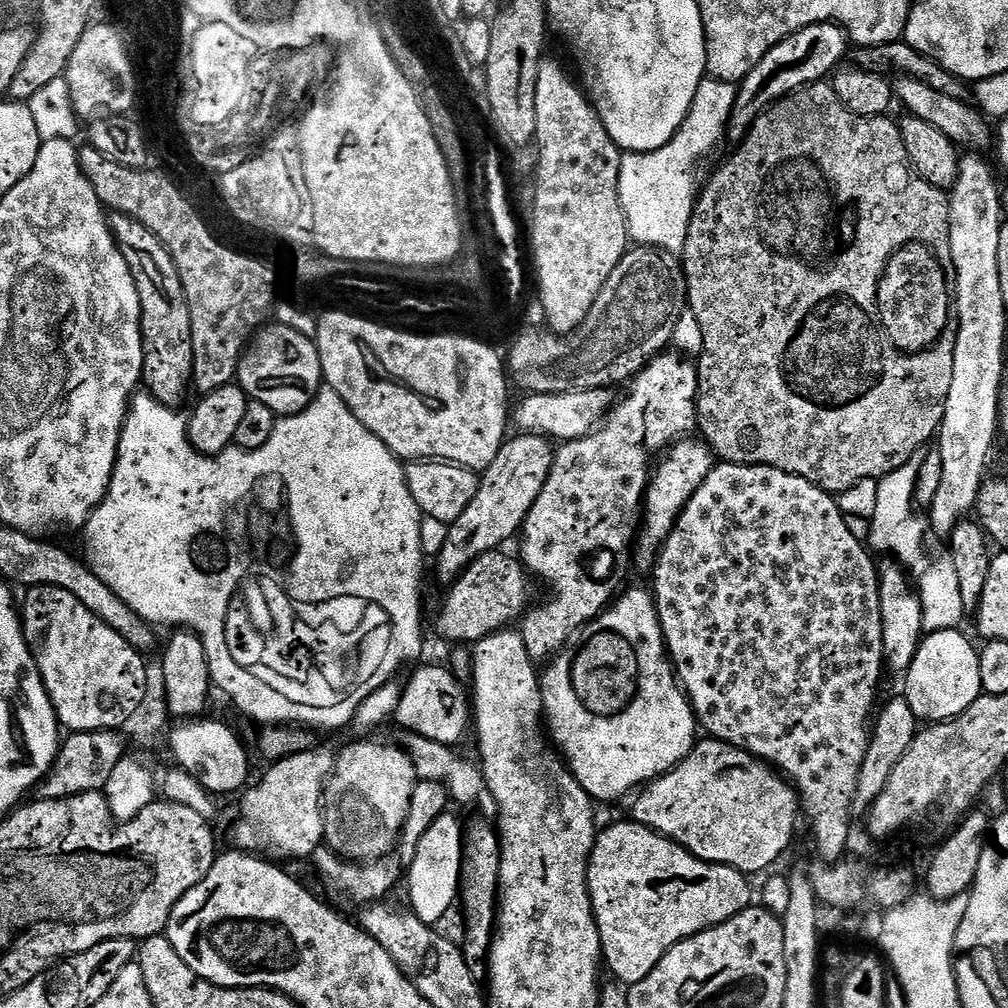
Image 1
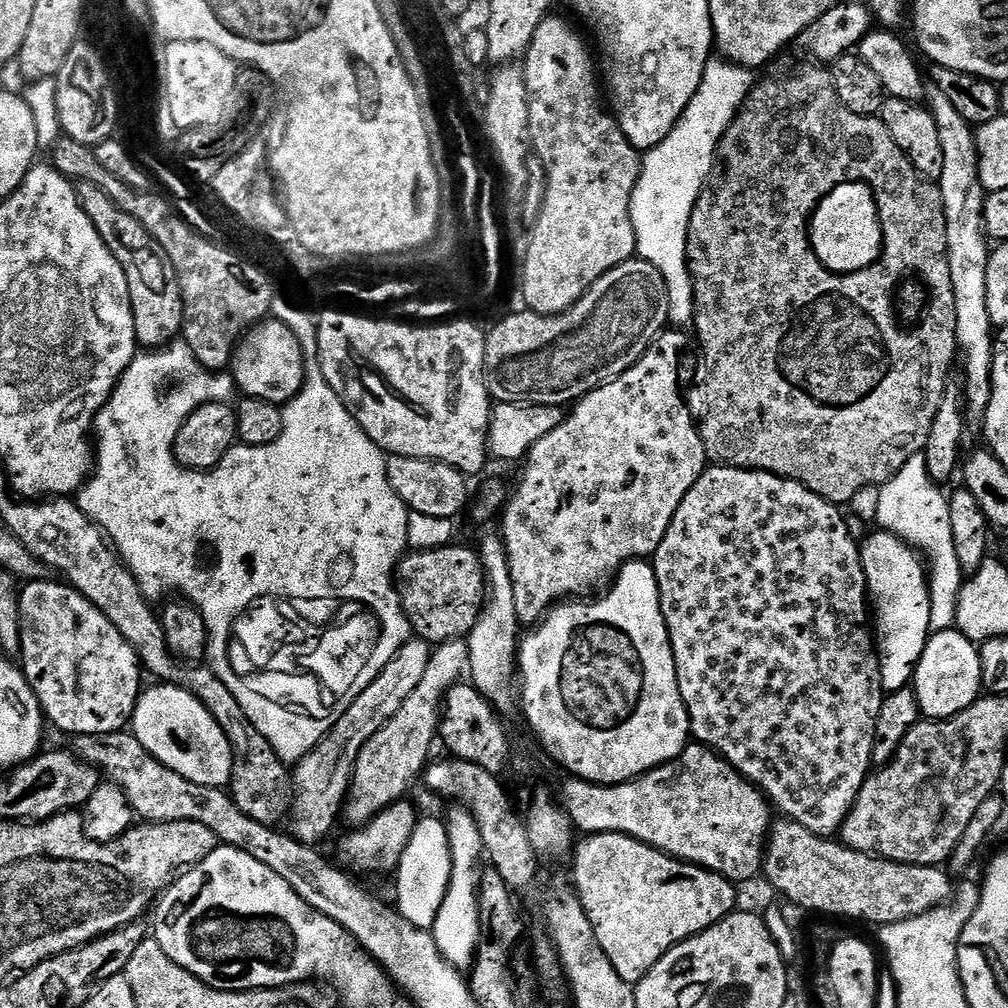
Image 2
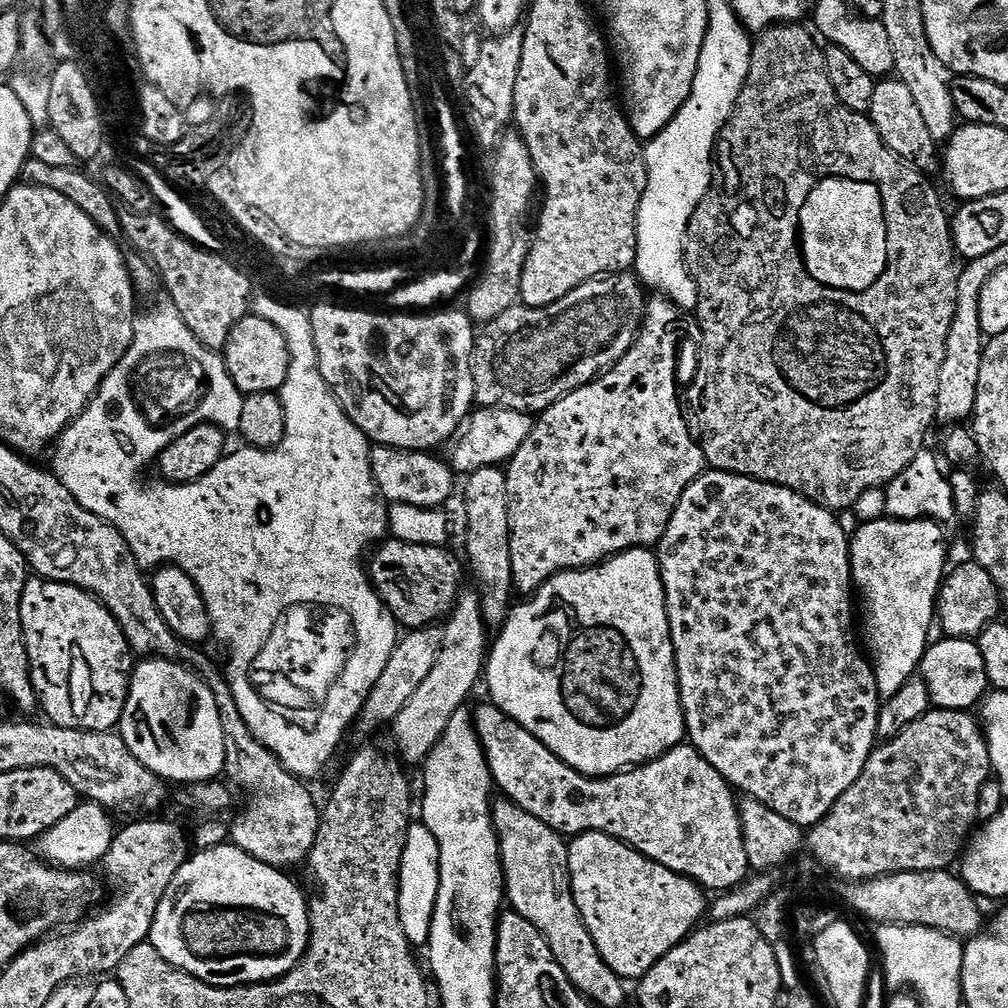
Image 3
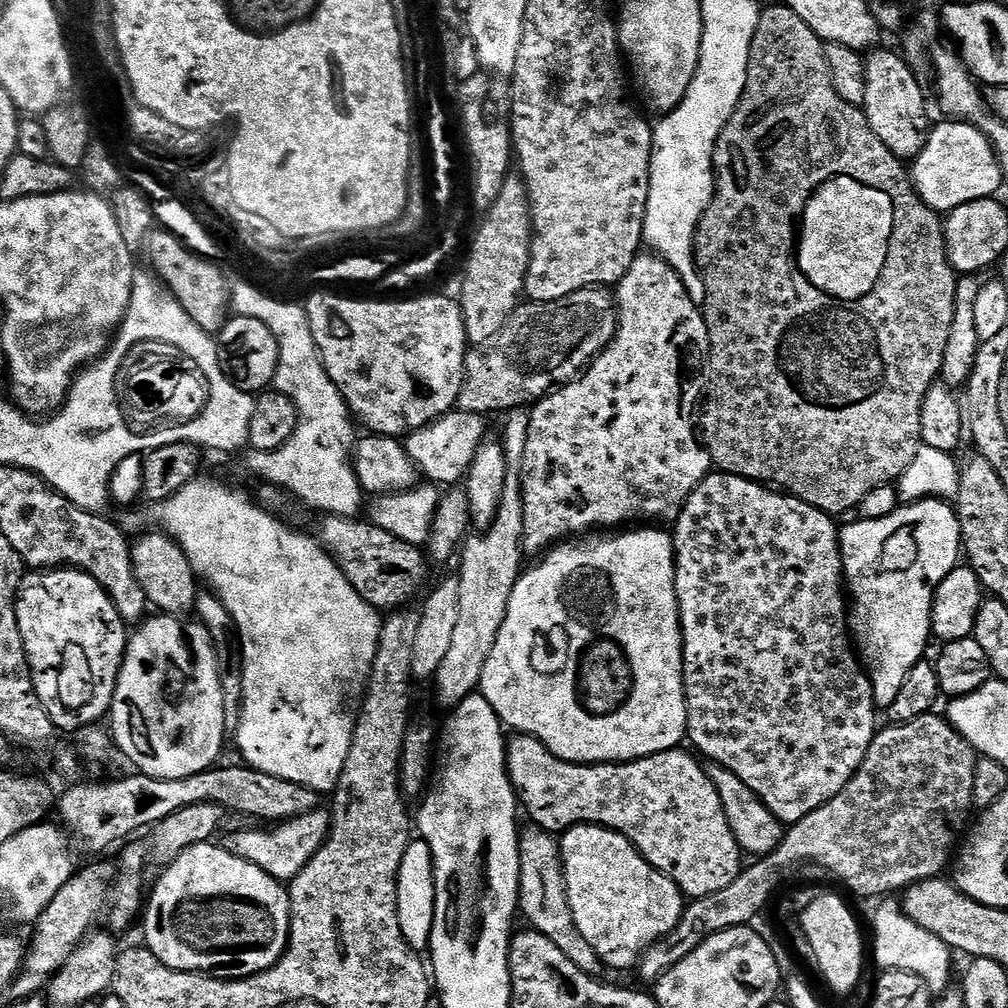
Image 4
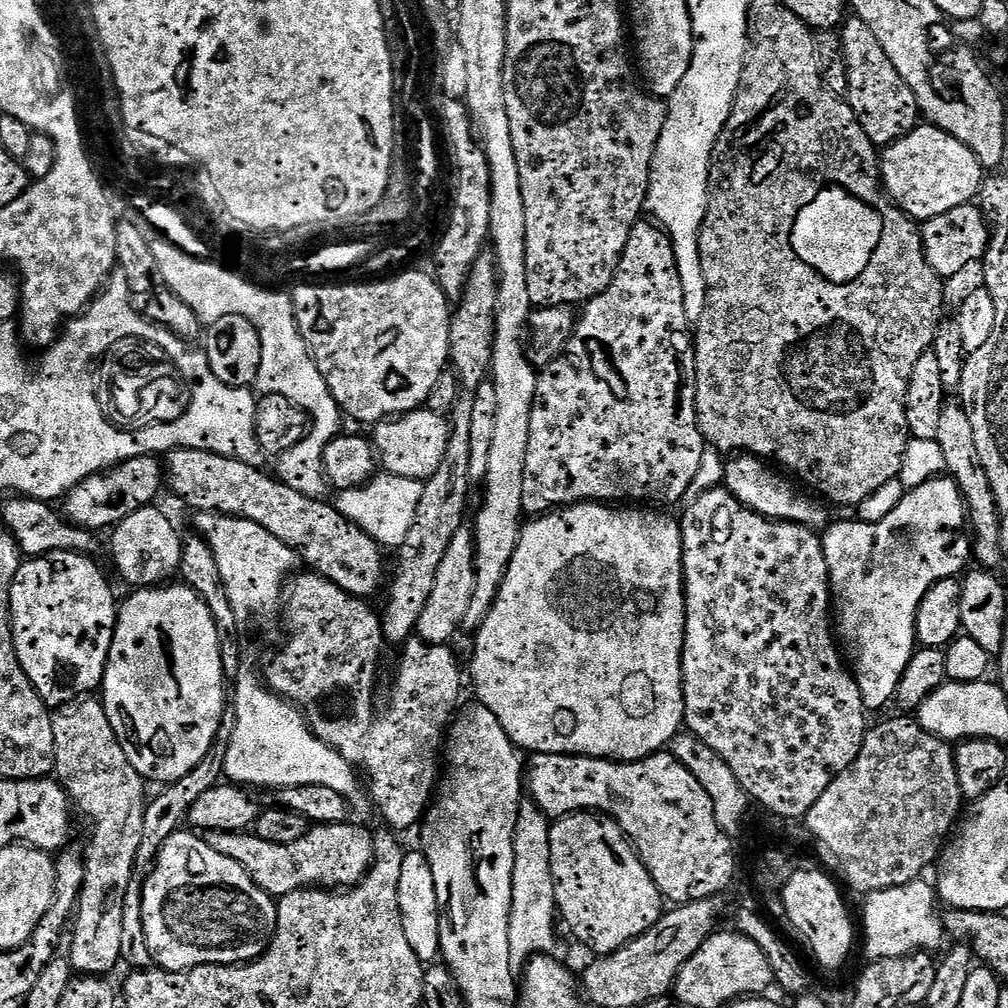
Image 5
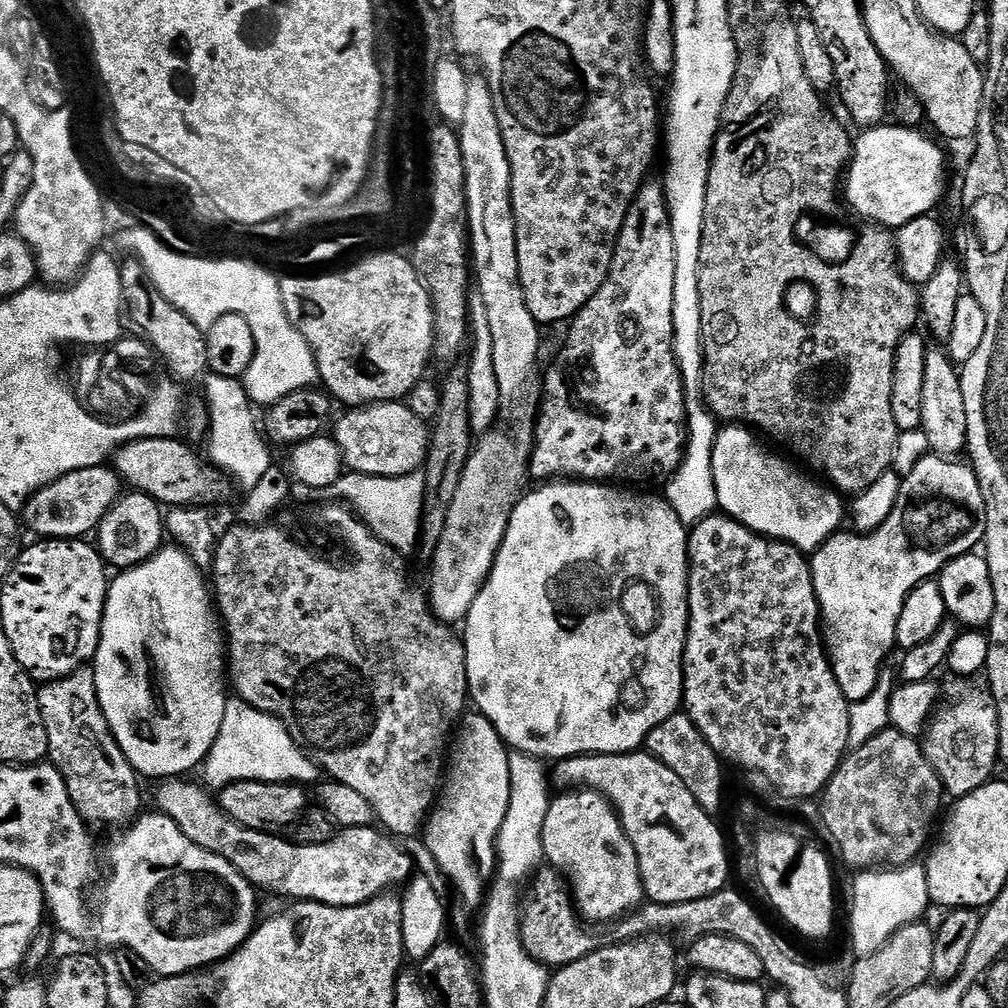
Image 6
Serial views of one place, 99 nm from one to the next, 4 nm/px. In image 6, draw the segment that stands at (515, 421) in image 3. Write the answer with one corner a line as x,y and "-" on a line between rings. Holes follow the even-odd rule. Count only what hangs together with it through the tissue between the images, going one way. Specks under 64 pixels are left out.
386,400
345,412
348,413
340,421
335,421
334,439
351,471
371,476
405,476
423,469
428,459
430,428
425,417
414,414
407,403

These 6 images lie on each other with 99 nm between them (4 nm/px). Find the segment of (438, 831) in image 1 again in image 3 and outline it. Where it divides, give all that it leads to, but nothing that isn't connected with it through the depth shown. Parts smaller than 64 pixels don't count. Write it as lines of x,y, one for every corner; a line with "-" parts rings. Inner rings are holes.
422,822
409,825
406,846
403,847
399,882
399,921
409,944
419,948
427,945
432,929
433,910
437,904
438,882
440,881
440,855
438,842

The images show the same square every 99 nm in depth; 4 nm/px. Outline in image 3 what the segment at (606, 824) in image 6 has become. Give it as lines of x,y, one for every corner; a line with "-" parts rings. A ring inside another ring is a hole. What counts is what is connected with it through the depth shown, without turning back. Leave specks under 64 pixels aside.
583,832
575,837
568,845
568,865
574,902
586,922
586,930
590,930
590,938
594,938
594,946
598,946
606,966
625,982
639,982
666,953
688,939
706,916
705,889
612,836

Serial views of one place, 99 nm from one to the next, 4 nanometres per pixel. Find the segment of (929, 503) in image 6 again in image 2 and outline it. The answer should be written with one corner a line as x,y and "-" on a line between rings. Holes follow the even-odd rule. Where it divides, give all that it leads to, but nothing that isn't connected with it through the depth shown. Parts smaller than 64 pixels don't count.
876,530
868,541
860,544
860,557
868,583
870,612
874,617
874,639
876,652
880,655
880,673
885,693
897,692
913,683
916,664
922,658
924,647
930,637
930,604
931,596
928,589
929,573
921,553
900,540
892,533

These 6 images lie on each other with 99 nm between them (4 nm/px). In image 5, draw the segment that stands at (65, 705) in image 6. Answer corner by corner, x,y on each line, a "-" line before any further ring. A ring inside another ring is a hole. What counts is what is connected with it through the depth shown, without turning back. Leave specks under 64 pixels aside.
84,698
57,711
52,717
54,726
54,754
56,755
55,779
64,789
69,801
88,816
92,823
92,833
88,836
88,849
83,849
84,884
78,893
78,903
74,909
74,919
70,924
72,945
66,951
71,971
81,976
103,977
112,967
121,963
121,927
123,899
128,893
130,882
136,872
138,846
142,846
142,818
144,817
144,787
146,781
130,766
114,730
110,718
106,718
103,703
96,698

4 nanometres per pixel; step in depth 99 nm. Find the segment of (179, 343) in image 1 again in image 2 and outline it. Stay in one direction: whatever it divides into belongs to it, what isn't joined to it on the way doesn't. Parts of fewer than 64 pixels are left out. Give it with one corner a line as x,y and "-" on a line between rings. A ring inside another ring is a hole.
85,180
76,184
76,196
80,199
82,210
94,222
94,230
98,230
98,238
106,242
106,246
118,258
122,270
126,274
126,286
130,294
130,306
134,314
134,334
136,343
144,350
157,350
171,344
181,335
184,326
184,303
182,290
178,282
178,274
162,246
154,242
150,230
138,222
102,186
94,186

